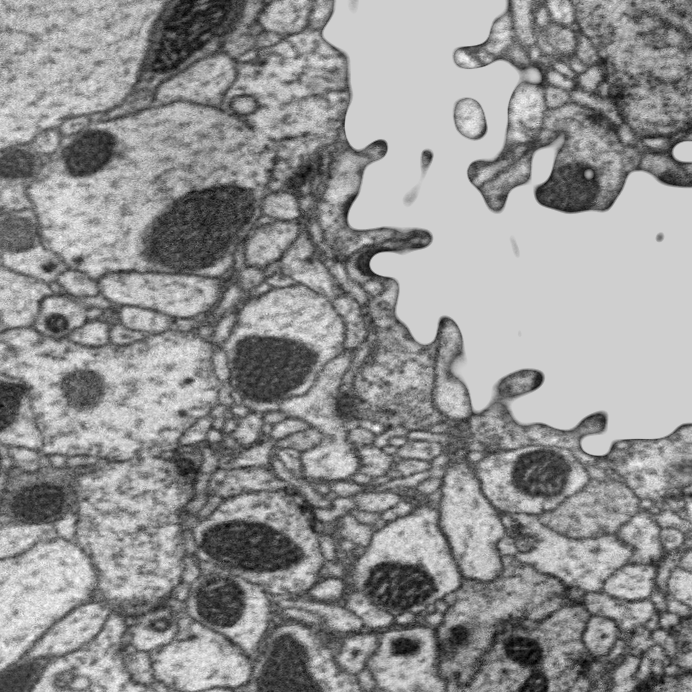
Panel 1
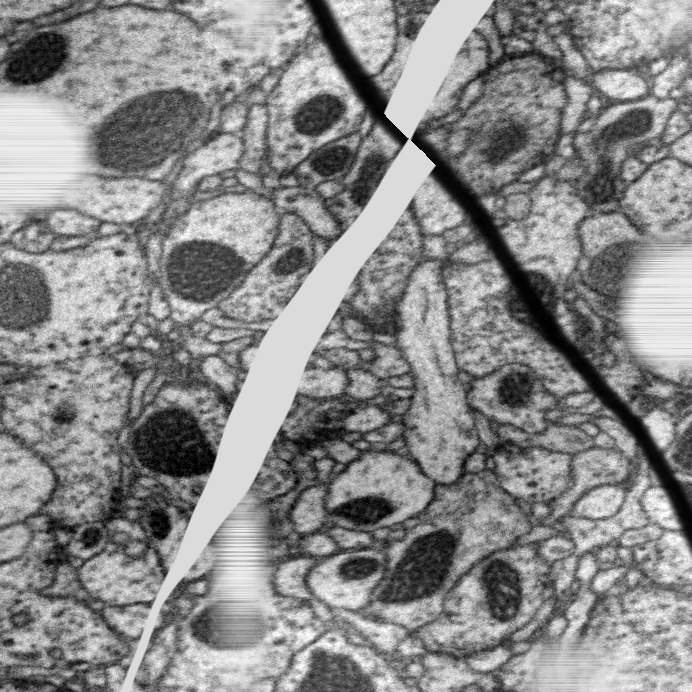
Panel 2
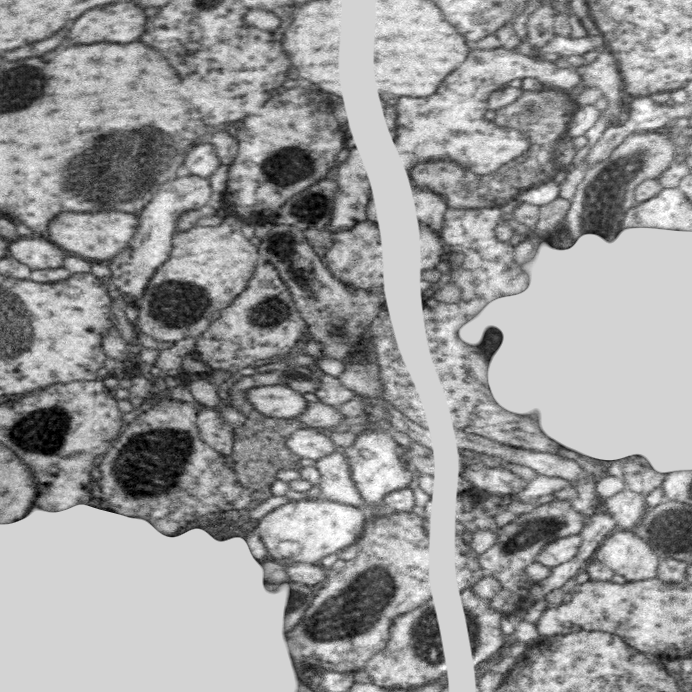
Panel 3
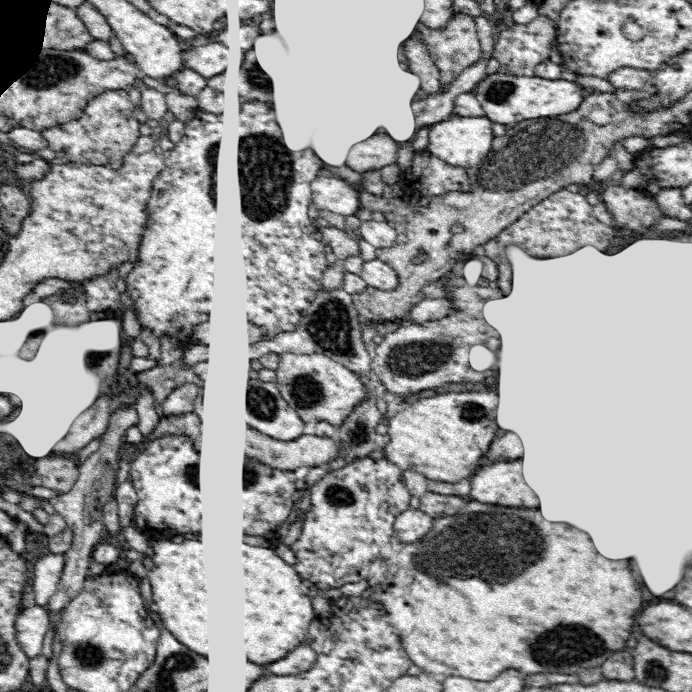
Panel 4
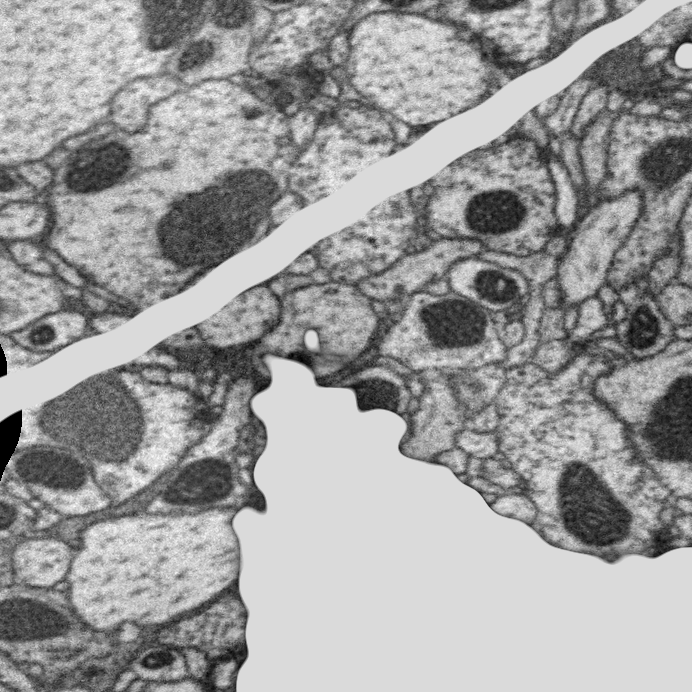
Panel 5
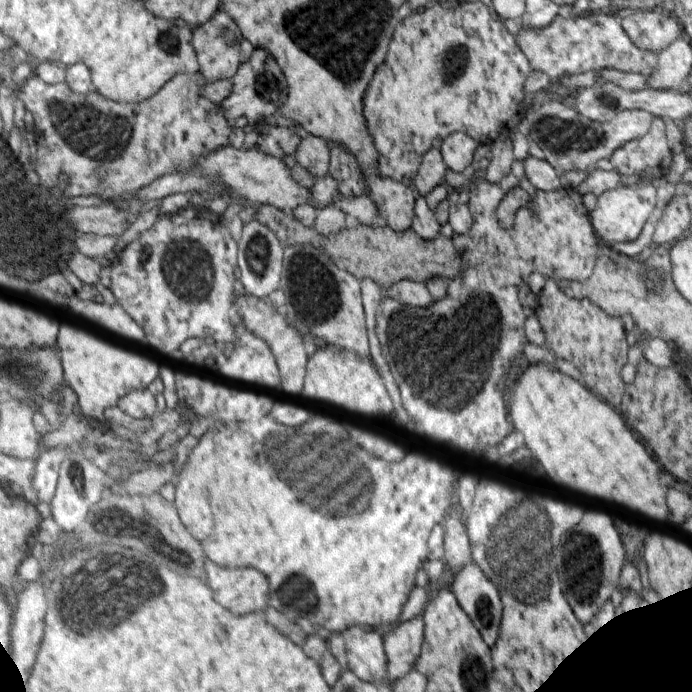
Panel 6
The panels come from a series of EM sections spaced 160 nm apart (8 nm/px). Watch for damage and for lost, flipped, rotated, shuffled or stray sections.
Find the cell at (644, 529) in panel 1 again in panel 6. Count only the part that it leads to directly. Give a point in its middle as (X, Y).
(578, 44)

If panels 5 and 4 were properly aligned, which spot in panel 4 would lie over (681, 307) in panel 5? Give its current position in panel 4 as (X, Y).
(74, 312)

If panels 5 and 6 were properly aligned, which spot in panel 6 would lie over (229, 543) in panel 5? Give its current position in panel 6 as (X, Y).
(576, 432)

